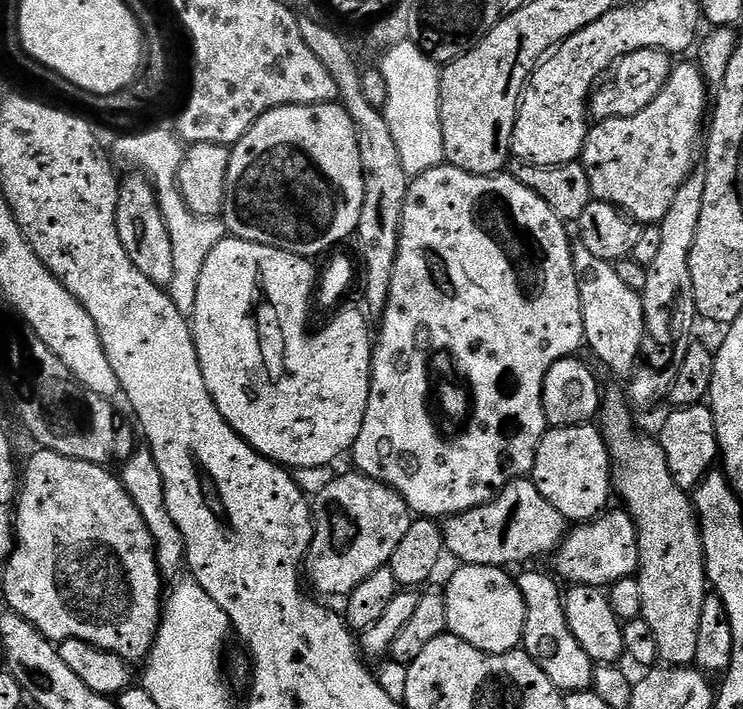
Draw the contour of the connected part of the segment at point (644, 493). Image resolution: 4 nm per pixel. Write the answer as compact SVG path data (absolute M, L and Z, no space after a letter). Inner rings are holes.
M612 392L609 396L607 393L603 397L602 407L598 413L598 424L604 434L608 456L612 460L615 491L618 496L620 492L621 498L624 499L623 507L636 523L638 530L640 547L638 579L642 586L640 615L646 622L650 622L654 638L658 638L660 660L668 666L688 666L695 661L698 654L698 621L702 619L704 598L710 588L708 573L704 566L704 547L700 541L696 509L689 493L680 488L678 482L674 482L659 439L655 435L647 436L636 429L636 420L632 417L633 409L629 407L621 393L620 396Z

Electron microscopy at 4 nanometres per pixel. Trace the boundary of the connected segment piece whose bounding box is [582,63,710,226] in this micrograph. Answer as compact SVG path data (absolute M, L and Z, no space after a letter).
M695 63L680 64L673 67L668 76L666 86L642 110L633 116L623 116L613 120L601 120L593 123L588 129L588 137L584 143L582 163L590 178L590 190L593 197L604 200L619 208L621 212L632 217L641 226L656 226L666 218L666 210L674 206L674 194L686 182L686 178L694 170L692 164L696 160L696 143L702 140L702 125L706 120L704 103L709 103L710 85L704 78L704 72Z

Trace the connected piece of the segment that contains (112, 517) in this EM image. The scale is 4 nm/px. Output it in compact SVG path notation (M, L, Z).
M40 448L28 460L28 466L23 467L22 483L18 488L18 499L14 505L14 540L12 555L7 564L3 565L4 600L11 611L22 614L29 620L36 631L53 642L62 640L85 640L96 648L113 652L116 656L129 662L135 660L147 661L152 655L152 647L156 644L156 634L160 631L162 619L162 596L160 600L160 580L162 573L160 563L156 560L156 539L148 529L148 521L141 505L135 504L130 494L124 488L124 481L119 475L111 476L103 463L95 464L78 458L66 458L62 454L52 452L48 448Z

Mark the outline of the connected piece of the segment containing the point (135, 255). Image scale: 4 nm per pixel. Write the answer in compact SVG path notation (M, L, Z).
M132 170L120 182L120 197L116 207L116 225L122 238L122 246L130 254L134 266L150 278L150 282L168 286L172 279L177 279L178 266L174 262L174 246L170 238L168 222L163 208L160 207L160 196L154 185L153 177Z

